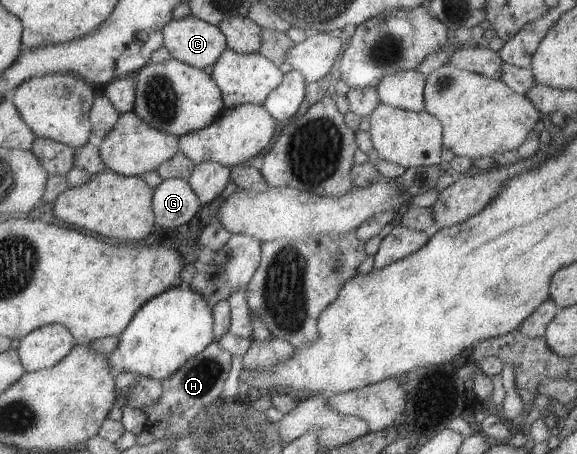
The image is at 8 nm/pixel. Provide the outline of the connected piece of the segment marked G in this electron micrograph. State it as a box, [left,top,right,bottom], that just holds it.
[152,179,201,228]

